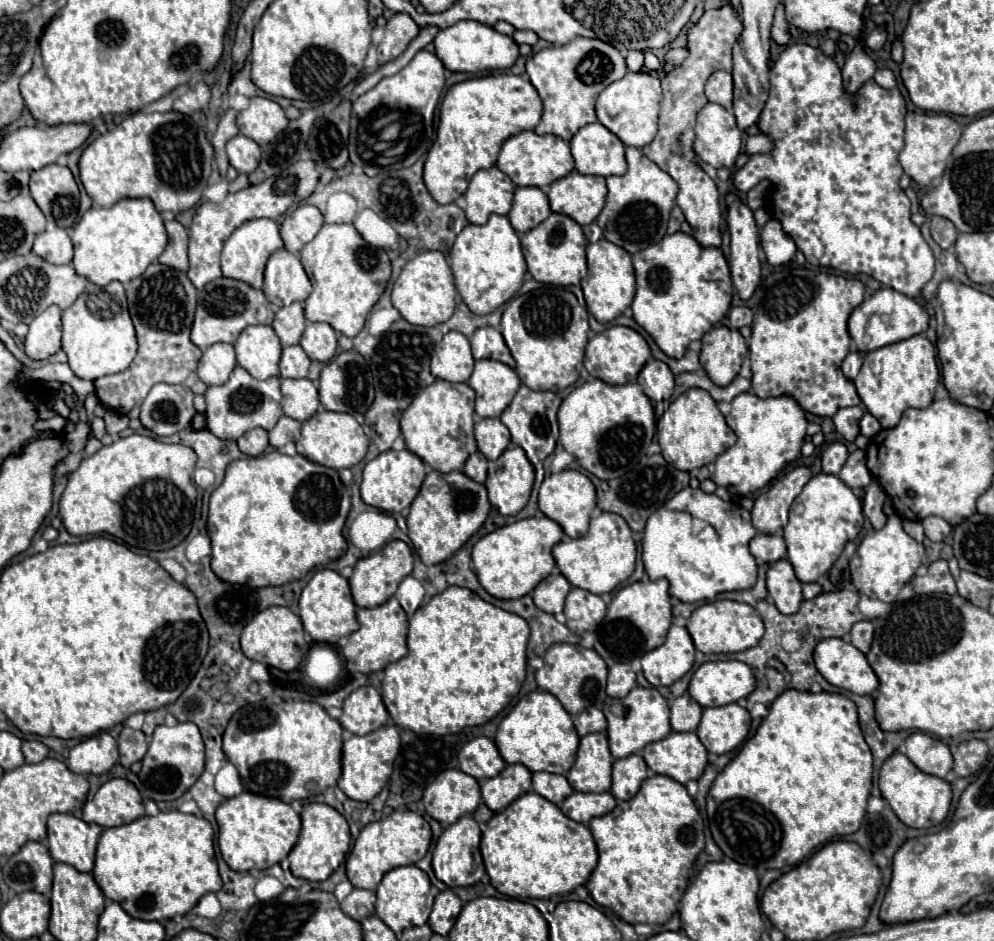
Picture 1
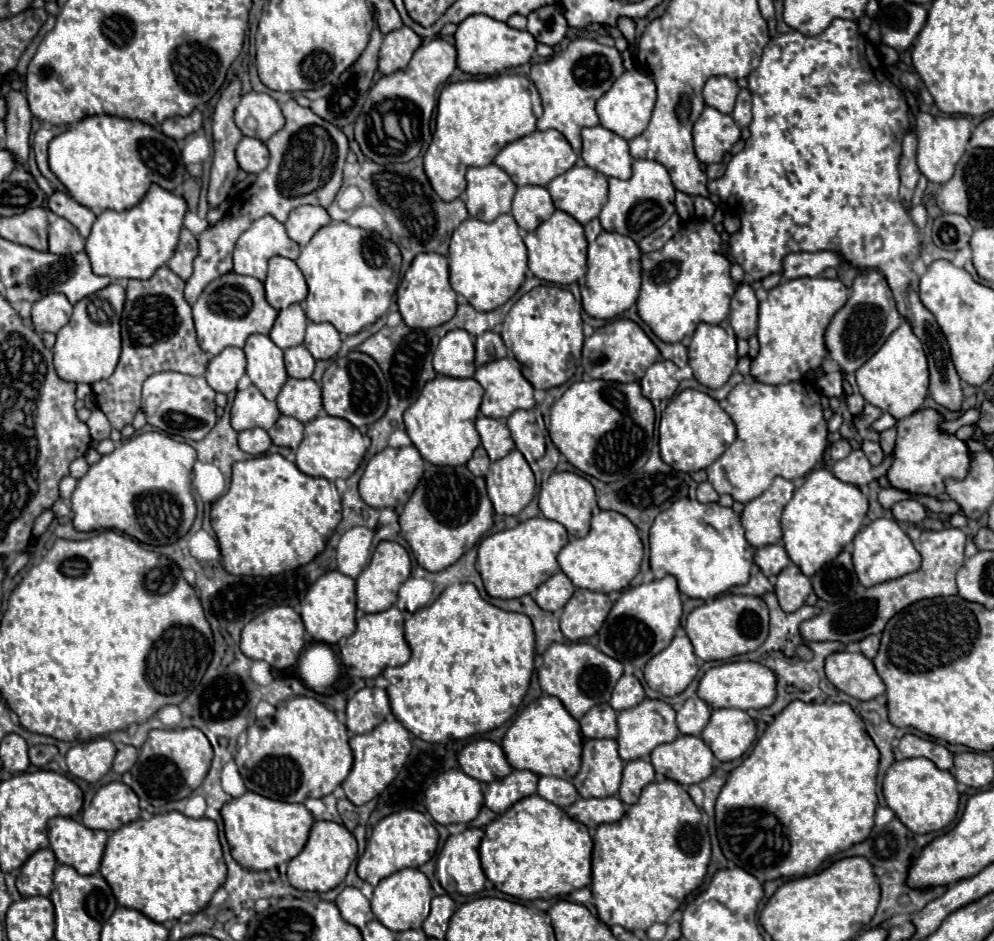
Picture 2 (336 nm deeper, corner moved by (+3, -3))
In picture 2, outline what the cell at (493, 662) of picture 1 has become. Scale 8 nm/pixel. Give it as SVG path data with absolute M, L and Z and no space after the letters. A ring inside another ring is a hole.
M454 583L450 587L446 587L440 597L424 607L424 609L418 609L416 613L410 615L410 619L406 621L406 643L410 645L410 651L412 651L412 657L408 663L400 665L400 667L394 667L394 669L386 669L382 675L388 679L388 697L390 697L390 705L392 705L392 713L394 717L414 735L414 737L420 737L424 741L434 741L434 743L446 743L450 739L466 739L466 737L472 737L472 735L478 735L478 733L486 733L486 731L492 731L494 727L500 727L502 723L506 723L516 711L518 707L522 705L522 699L528 691L528 685L530 685L530 677L532 677L532 671L534 671L534 631L532 631L532 623L528 617L524 617L522 613L510 613L510 611L502 611L494 605L490 605L488 601L484 601L478 593L478 589L472 585L472 583Z

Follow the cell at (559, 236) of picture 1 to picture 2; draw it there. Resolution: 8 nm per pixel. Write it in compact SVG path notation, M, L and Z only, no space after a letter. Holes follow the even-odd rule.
M556 211L550 219L538 225L536 231L526 233L524 245L528 247L530 271L548 283L572 285L586 275L586 237L582 225L564 211Z

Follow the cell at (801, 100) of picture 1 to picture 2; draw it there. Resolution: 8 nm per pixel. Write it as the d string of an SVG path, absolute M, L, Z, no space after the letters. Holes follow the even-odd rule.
M834 19L830 23L830 27L826 31L822 31L820 35L814 37L806 37L798 31L790 31L784 35L778 35L776 39L772 39L762 53L762 61L760 67L756 71L752 71L748 75L748 91L752 93L752 123L750 123L750 139L746 141L744 149L736 155L732 155L726 173L722 179L716 181L708 181L708 189L710 193L718 195L720 199L724 199L728 203L728 207L732 209L732 213L738 213L740 217L740 231L730 235L730 249L732 249L732 257L742 265L744 269L744 281L746 283L754 283L764 279L766 275L772 273L780 273L782 271L782 257L786 253L796 253L796 251L832 251L838 253L850 267L858 267L858 269L876 269L878 273L884 275L884 279L888 281L888 287L892 289L894 301L898 305L898 313L902 315L902 319L912 327L914 335L922 341L926 357L928 357L928 365L930 365L930 393L934 397L934 401L938 405L944 405L948 409L960 409L962 403L962 389L960 389L960 377L950 361L950 351L948 351L948 343L946 337L942 335L934 315L924 307L924 303L918 297L918 275L914 271L914 263L920 257L920 249L922 249L922 235L918 231L918 227L914 225L910 213L904 209L900 197L898 197L898 185L900 185L900 177L898 177L898 161L900 161L900 153L902 153L902 135L908 129L908 107L904 101L904 95L888 81L884 65L880 61L880 57L876 55L878 49L864 37L858 33L858 25L854 21L846 21L846 19Z

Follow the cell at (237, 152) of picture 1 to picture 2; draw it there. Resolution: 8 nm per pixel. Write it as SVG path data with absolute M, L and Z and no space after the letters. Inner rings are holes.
M244 137L236 147L236 161L246 173L260 173L268 165L268 149L254 137Z

